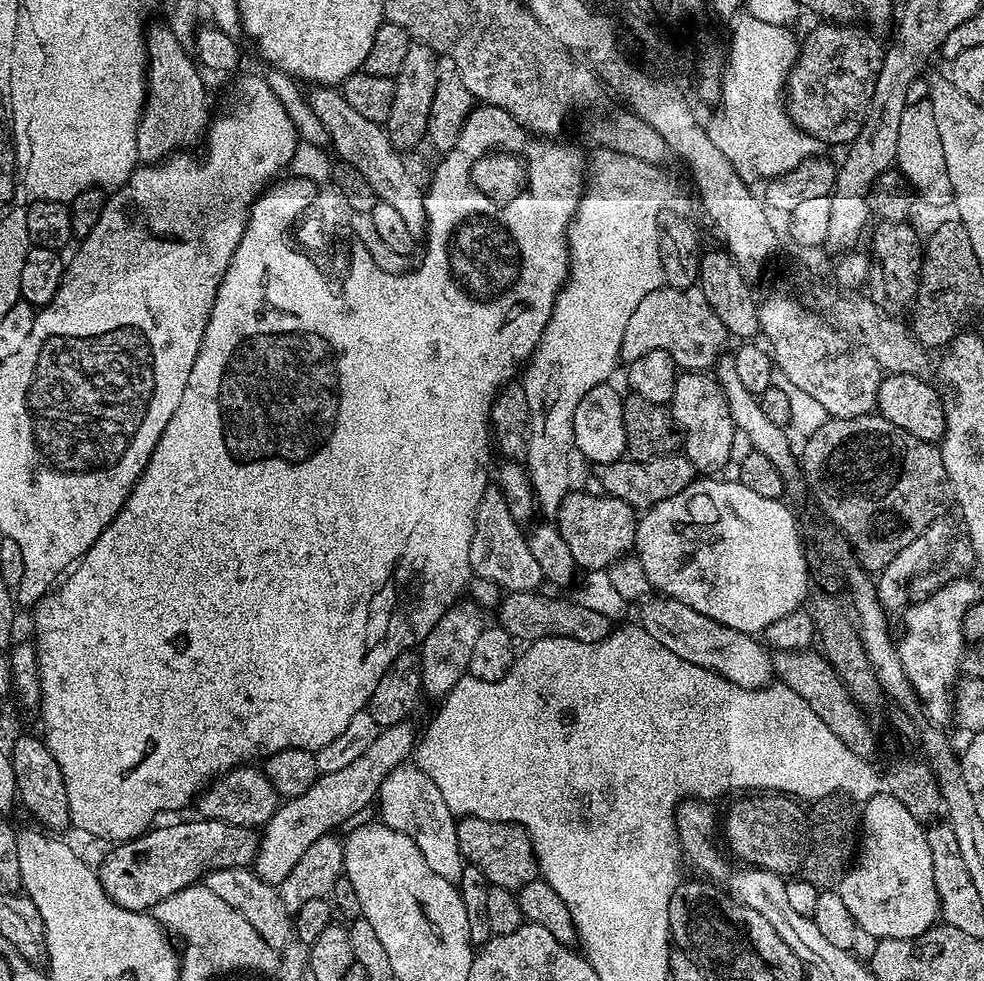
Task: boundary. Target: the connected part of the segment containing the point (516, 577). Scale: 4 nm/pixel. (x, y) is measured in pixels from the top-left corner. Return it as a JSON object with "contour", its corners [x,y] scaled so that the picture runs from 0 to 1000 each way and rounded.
{"contour":[[[507,496],[493,497],[482,528],[482,548],[478,548],[478,577],[483,590],[502,594],[516,603],[540,603],[554,594],[543,565],[539,565],[534,541],[528,538],[529,531],[518,524],[518,516]]]}

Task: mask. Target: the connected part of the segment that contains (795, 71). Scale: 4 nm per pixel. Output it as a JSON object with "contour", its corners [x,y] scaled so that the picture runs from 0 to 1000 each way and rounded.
{"contour":[[[833,22],[830,25],[830,29],[818,41],[816,38],[809,55],[809,62],[805,64],[805,69],[801,72],[801,82],[797,85],[797,113],[801,115],[809,130],[813,131],[817,138],[827,140],[834,148],[855,147],[855,149],[861,149],[865,147],[866,142],[872,137],[877,122],[880,120],[885,97],[888,94],[889,85],[892,83],[893,72],[896,71],[898,53],[896,52],[896,45],[894,47],[888,38],[881,37],[880,34],[872,29],[858,29],[862,27],[854,22]]]}

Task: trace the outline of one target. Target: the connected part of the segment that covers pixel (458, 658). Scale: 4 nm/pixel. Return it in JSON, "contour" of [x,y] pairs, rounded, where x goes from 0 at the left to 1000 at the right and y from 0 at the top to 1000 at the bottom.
{"contour":[[[464,614],[458,620],[445,630],[441,642],[433,646],[425,661],[427,671],[427,696],[430,704],[435,705],[444,712],[450,712],[455,708],[470,690],[477,688],[478,667],[481,666],[481,660],[485,656],[485,651],[493,642],[493,625],[488,617],[483,614]]]}

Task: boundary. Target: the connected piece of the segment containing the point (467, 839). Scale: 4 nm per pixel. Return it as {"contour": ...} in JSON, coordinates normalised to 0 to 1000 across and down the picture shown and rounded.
{"contour":[[[481,832],[464,835],[465,866],[475,880],[486,883],[494,891],[497,902],[527,907],[535,899],[546,896],[545,873],[541,870],[541,855],[525,840],[498,838]]]}

